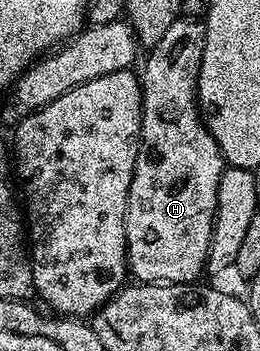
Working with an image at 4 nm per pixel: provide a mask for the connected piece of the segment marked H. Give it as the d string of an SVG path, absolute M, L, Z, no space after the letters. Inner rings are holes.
M179 18L171 22L163 38L148 49L145 76L143 72L140 77L143 93L141 145L125 211L125 259L132 279L143 284L187 284L196 281L200 277L197 275L207 268L219 178L227 165L197 106L197 83L204 49L204 23L197 18Z

